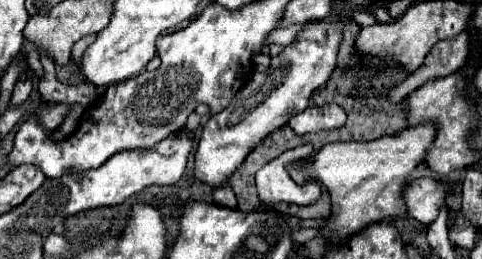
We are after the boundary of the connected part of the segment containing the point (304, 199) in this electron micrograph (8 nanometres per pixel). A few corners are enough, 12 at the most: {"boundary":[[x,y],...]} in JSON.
{"boundary":[[311,145],[285,151],[257,171],[259,199],[313,203],[317,181],[295,181],[289,165],[307,161]]}

